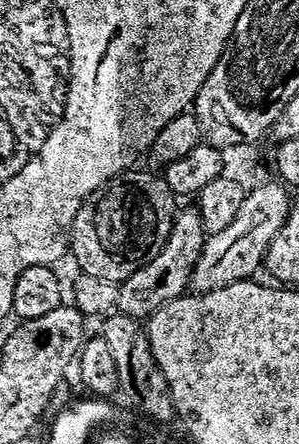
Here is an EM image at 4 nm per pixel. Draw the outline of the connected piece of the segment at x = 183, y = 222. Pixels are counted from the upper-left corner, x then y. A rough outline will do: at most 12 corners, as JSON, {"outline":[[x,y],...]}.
{"outline":[[179,209],[170,239],[118,283],[117,313],[149,319],[181,298],[208,235]]}

